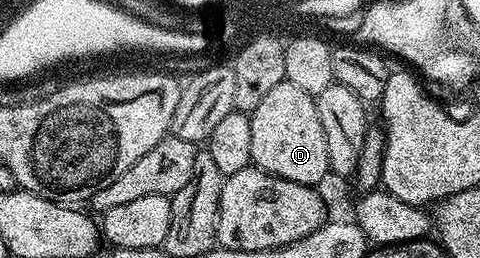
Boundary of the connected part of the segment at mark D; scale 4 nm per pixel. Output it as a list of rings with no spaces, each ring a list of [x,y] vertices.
[[[288,81],[275,85],[259,105],[249,115],[251,121],[251,163],[261,171],[271,173],[275,177],[283,177],[287,181],[295,181],[308,187],[320,184],[324,175],[330,174],[329,154],[327,153],[327,137],[323,137],[323,121],[319,121],[319,109],[316,98],[303,89],[291,85]]]

